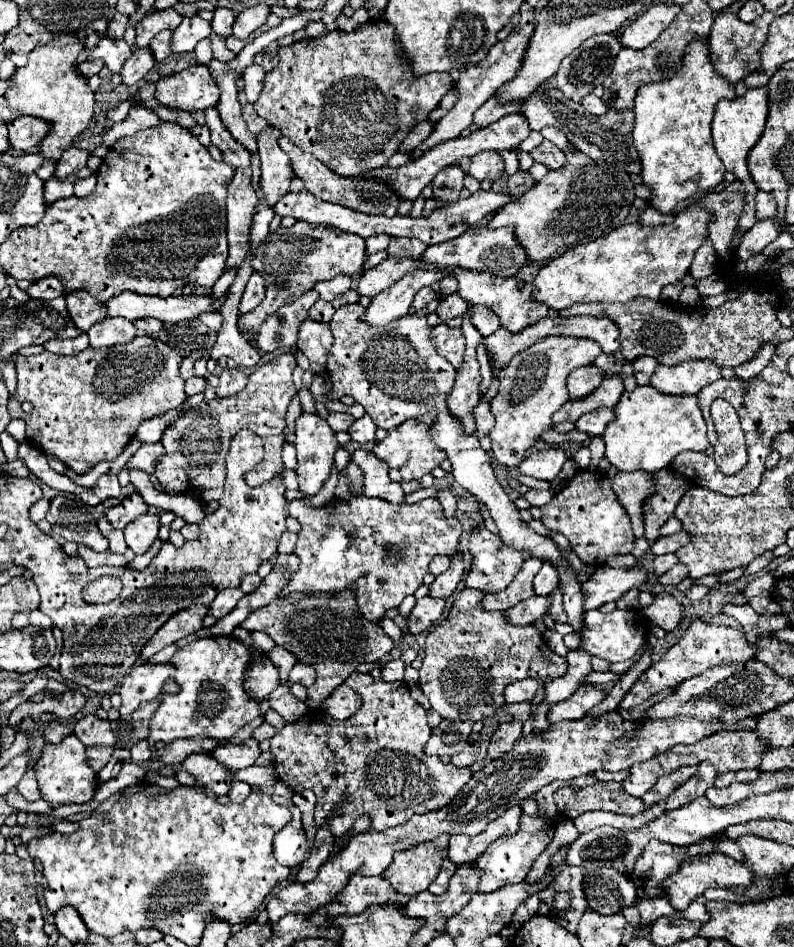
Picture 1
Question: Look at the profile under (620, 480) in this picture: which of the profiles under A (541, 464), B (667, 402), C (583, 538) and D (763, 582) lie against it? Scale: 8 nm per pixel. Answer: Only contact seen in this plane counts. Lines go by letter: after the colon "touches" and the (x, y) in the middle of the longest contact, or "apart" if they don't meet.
A: apart
B: touches (636, 471)
C: touches (623, 508)
D: apart

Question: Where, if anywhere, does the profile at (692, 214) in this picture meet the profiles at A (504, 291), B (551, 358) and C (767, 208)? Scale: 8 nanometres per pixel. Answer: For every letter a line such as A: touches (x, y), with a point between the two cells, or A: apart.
A: touches (538, 300)
B: apart
C: apart

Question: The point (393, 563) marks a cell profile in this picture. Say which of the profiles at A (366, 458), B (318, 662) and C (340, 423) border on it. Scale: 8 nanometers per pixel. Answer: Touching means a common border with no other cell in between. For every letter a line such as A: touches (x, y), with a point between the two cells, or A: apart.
A: touches (363, 492)
B: touches (333, 593)
C: apart

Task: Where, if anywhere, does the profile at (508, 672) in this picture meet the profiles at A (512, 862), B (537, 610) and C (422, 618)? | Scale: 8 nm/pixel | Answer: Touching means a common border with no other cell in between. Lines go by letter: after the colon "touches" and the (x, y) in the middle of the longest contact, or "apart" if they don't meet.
A: apart
B: touches (514, 624)
C: touches (433, 625)

